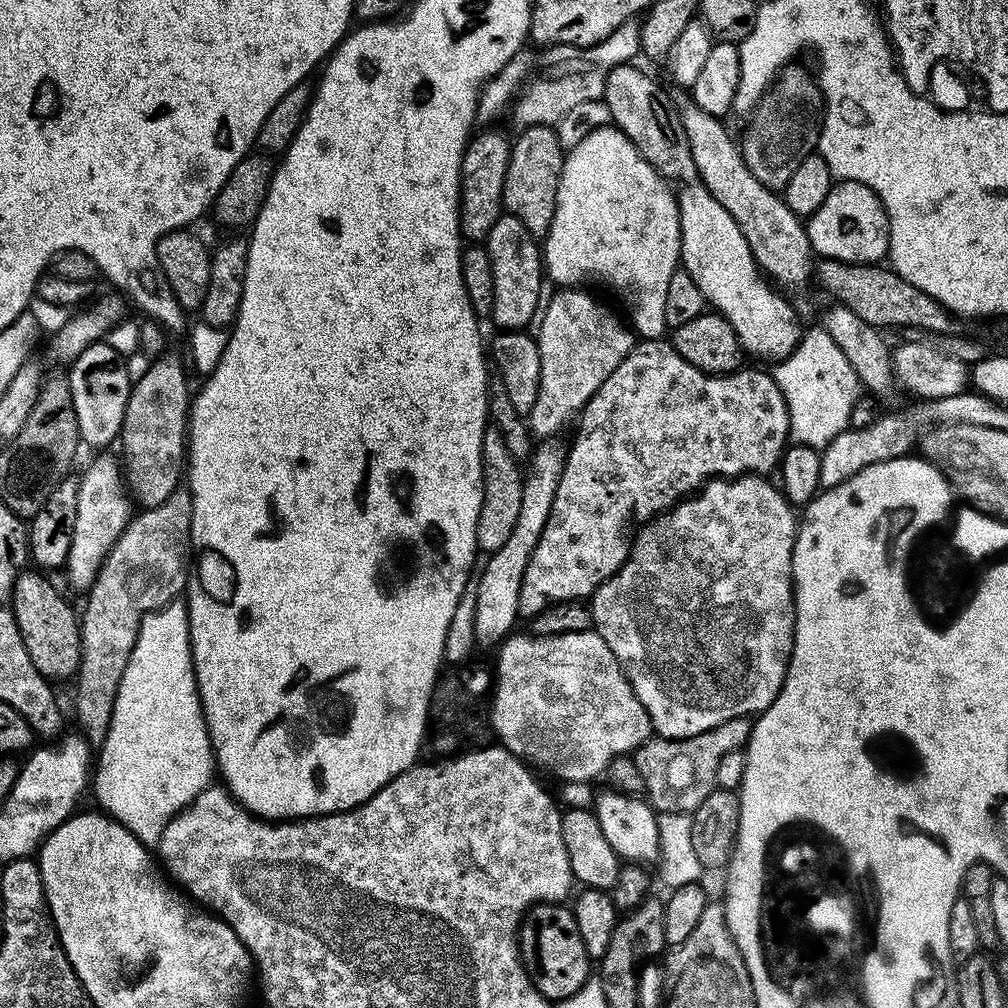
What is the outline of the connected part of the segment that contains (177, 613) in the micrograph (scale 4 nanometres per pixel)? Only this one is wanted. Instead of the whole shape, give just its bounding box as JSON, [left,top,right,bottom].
[94,602,214,846]

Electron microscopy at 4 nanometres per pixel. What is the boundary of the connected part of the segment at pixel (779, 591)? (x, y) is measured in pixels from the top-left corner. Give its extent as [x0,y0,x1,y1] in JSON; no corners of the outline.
[590,474,798,740]

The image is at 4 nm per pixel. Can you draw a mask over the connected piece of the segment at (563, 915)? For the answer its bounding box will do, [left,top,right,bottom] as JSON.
[517,905,592,1004]

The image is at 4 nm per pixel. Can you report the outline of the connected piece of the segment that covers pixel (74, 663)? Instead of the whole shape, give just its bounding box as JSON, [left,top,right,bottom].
[12,571,80,682]

